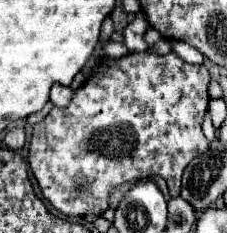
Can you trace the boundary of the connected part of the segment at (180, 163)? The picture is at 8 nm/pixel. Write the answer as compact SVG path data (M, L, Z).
M146 51L146 53L130 53L122 59L108 59L108 57L100 59L98 71L92 77L88 77L88 81L80 89L74 91L72 101L68 103L68 107L64 107L64 109L54 107L44 117L44 121L34 125L30 151L28 151L28 163L30 163L30 169L36 177L36 181L38 181L38 187L42 191L44 199L48 199L52 207L56 207L60 213L64 213L68 217L84 217L84 215L90 215L90 213L100 215L104 209L108 209L108 195L112 193L114 187L118 187L126 181L134 181L134 179L150 177L150 175L160 175L162 179L166 179L170 195L178 197L180 195L180 179L182 179L182 173L184 173L186 165L210 147L208 139L202 133L202 119L204 119L204 113L208 109L208 101L210 101L208 99L208 83L210 83L210 73L204 65L190 65L172 51L168 55L156 55L152 51Z

